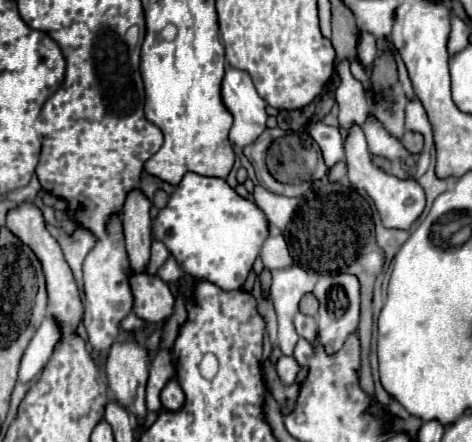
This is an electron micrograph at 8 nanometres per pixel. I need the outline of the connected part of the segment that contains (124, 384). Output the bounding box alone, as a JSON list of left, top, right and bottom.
[105,342,147,426]

